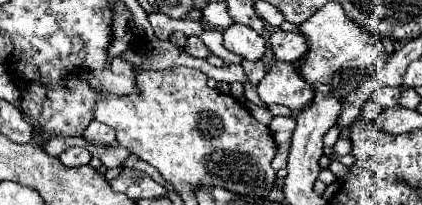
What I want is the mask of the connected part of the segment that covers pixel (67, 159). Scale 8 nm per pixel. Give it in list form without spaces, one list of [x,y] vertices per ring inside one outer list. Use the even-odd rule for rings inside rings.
[[[68,148],[62,156],[60,156],[60,162],[64,166],[84,166],[90,162],[90,152],[86,148]]]

